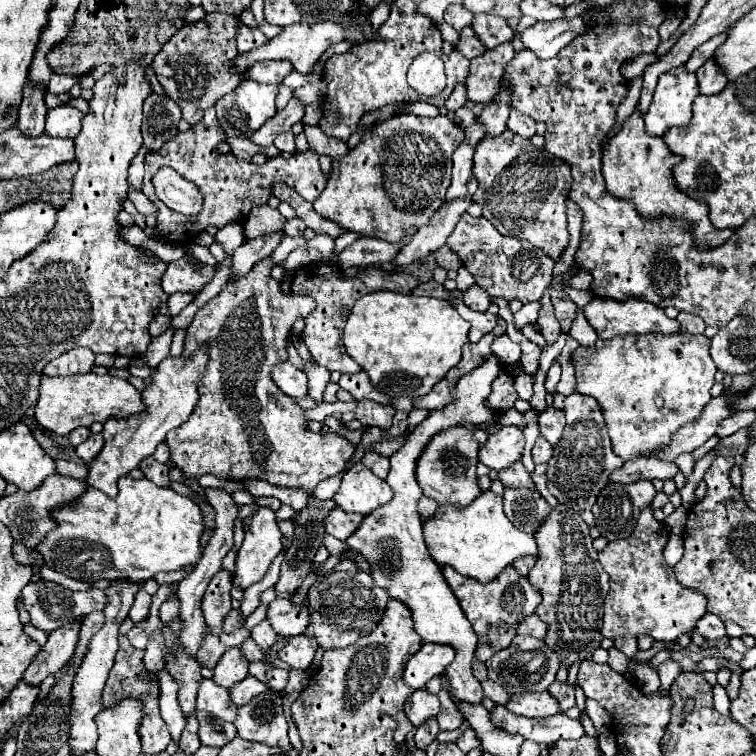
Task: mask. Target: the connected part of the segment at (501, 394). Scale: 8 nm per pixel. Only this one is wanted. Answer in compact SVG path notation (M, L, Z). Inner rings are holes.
M502 369L492 383L492 393L486 397L486 405L494 413L504 413L510 407L514 407L516 399L518 399L518 393L514 389L514 375L510 371Z

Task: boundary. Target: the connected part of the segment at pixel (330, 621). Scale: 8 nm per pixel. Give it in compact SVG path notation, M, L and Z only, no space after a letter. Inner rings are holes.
M352 561L338 563L334 571L330 571L324 579L316 581L308 591L310 615L314 615L314 623L310 623L310 627L306 629L306 635L314 637L324 651L348 647L356 643L360 637L372 633L380 623L384 607L388 603L386 591L376 589L372 585L370 575L362 571L354 571L356 567L350 563ZM372 609L374 609L374 621L372 621Z

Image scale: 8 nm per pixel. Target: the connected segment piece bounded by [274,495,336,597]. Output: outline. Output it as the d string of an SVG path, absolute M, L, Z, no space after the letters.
M314 495L308 497L308 505L298 511L294 517L292 517L292 523L294 523L294 537L292 537L292 547L288 549L284 561L282 561L282 571L280 571L280 579L276 583L276 591L278 591L278 597L290 597L292 591L296 591L302 581L306 579L308 571L310 571L310 563L318 551L318 547L322 545L324 541L324 535L326 535L326 529L324 529L324 521L326 517L332 513L332 509L336 509L336 503L334 499L318 499Z

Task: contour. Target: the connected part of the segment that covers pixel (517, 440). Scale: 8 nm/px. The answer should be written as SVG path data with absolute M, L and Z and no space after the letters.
M502 427L498 433L490 435L480 447L478 459L490 469L506 469L522 459L524 433L518 427Z

